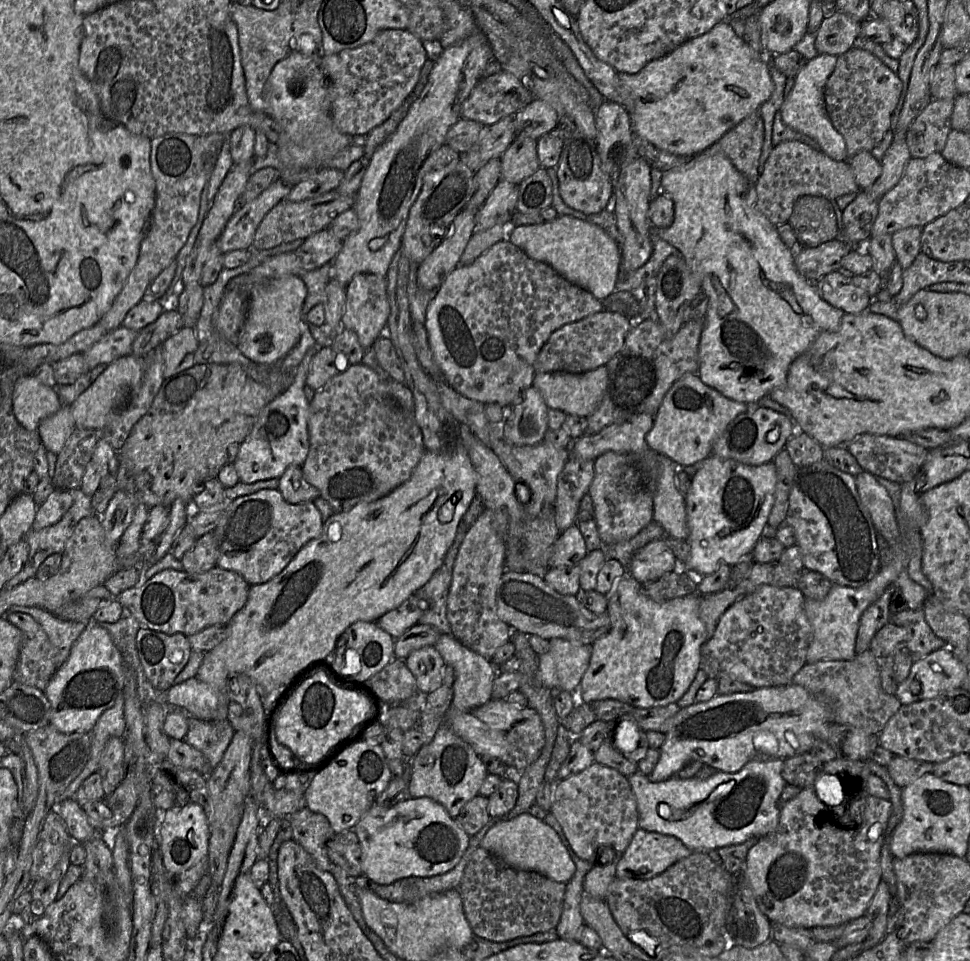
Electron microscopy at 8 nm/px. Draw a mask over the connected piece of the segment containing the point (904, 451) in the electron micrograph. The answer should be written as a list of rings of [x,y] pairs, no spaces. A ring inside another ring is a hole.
[[[863,434],[845,445],[864,471],[899,484],[912,481],[920,472],[928,450],[903,437]]]

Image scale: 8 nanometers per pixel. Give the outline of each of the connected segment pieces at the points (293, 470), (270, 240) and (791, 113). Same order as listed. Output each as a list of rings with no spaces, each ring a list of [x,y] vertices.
[[[291,465],[284,471],[278,489],[290,504],[313,502],[320,496],[319,490],[304,478],[301,465]]]
[[[335,189],[300,202],[284,199],[274,206],[259,224],[255,232],[252,249],[266,250],[297,239],[306,239],[329,227],[339,214],[354,208],[355,198],[353,195],[340,194]]]
[[[818,54],[807,60],[805,66],[795,76],[795,83],[790,93],[782,103],[782,117],[791,128],[815,139],[821,150],[837,161],[848,160],[847,147],[844,137],[835,129],[826,110],[824,89],[827,79],[832,74],[838,56]]]

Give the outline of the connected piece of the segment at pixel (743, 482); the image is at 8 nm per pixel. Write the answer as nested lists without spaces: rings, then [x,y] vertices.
[[[713,454],[705,458],[684,496],[689,530],[685,541],[690,547],[690,553],[683,568],[699,578],[712,574],[720,565],[733,567],[742,558],[751,555],[768,524],[775,485],[773,461],[751,466]]]

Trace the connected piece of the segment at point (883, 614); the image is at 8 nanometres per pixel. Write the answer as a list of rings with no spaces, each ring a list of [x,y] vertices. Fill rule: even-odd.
[[[896,581],[887,587],[882,595],[862,613],[856,637],[855,652],[859,655],[869,650],[871,641],[876,633],[890,621],[890,600],[896,588]]]

